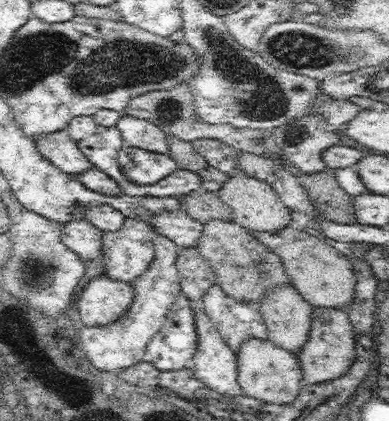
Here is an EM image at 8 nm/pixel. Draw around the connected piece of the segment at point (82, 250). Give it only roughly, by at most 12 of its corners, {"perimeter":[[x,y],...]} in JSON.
{"perimeter":[[84,216],[60,226],[82,261],[100,257],[100,230]]}

